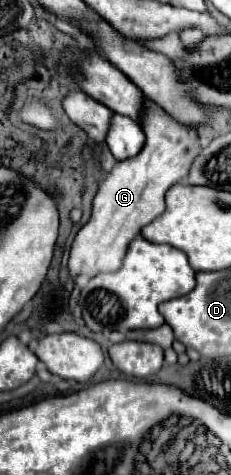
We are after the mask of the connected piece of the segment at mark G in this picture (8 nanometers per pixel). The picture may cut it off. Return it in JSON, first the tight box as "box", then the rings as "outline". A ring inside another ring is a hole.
{"box":[69,98,201,278],"outline":[[[149,98],[145,100],[145,106],[149,106],[149,114],[145,114],[145,118],[141,118],[141,128],[145,130],[145,146],[141,148],[141,154],[137,154],[137,158],[127,158],[125,162],[117,162],[113,166],[113,170],[107,174],[107,178],[101,182],[97,196],[93,198],[93,212],[89,222],[77,232],[73,244],[71,244],[71,256],[69,256],[69,276],[77,278],[77,276],[97,276],[101,272],[113,272],[119,270],[123,256],[131,244],[131,240],[141,232],[141,228],[149,222],[153,222],[163,210],[165,210],[165,192],[181,182],[183,178],[187,178],[189,168],[193,164],[193,160],[197,158],[197,154],[201,152],[201,144],[199,144],[199,136],[193,128],[187,128],[179,122],[175,122],[161,106],[153,104]]]}

